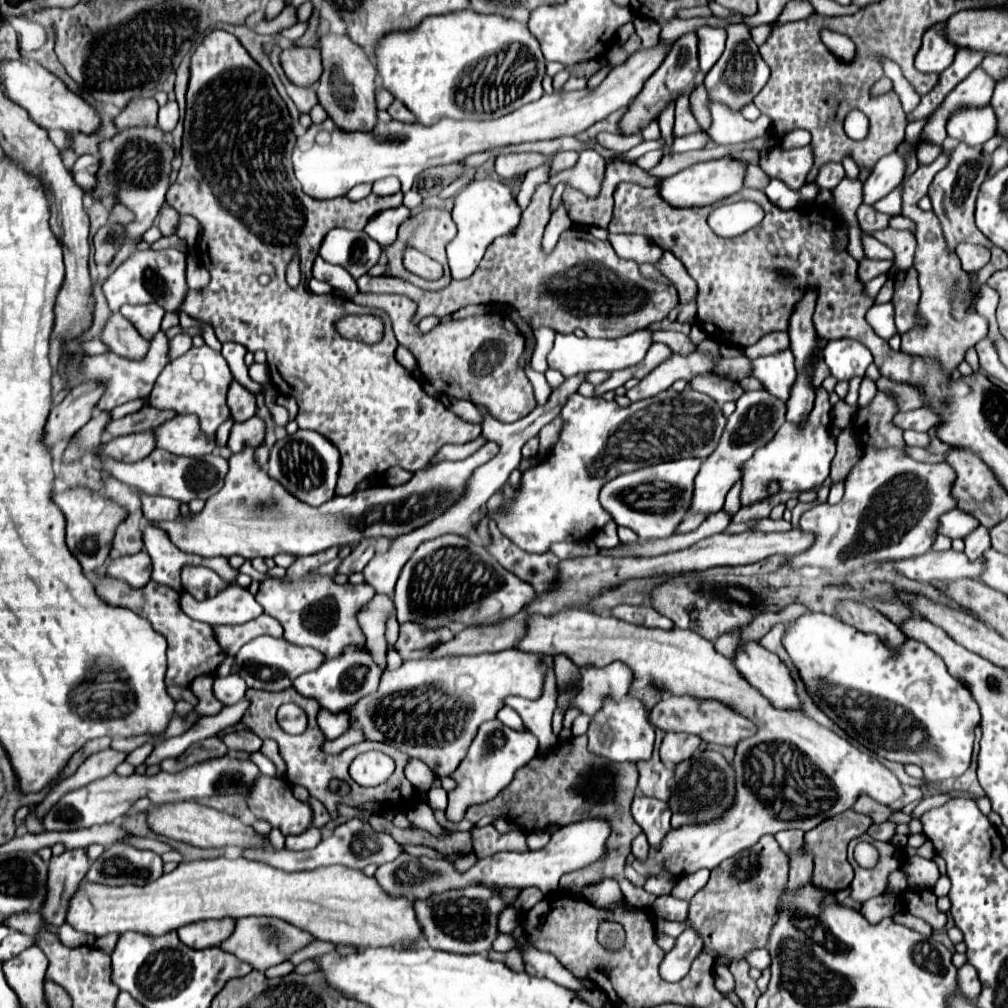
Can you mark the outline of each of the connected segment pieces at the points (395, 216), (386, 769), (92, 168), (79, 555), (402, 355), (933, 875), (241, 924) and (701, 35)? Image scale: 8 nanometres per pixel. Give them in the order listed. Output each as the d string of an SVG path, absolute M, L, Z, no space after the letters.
M400 205L400 207L394 207L394 209L386 209L382 213L378 213L376 217L370 219L370 223L366 225L366 233L378 241L382 247L386 245L392 245L396 241L396 233L398 233L398 227L410 217L410 209Z
M379 751L358 755L349 767L350 777L361 786L376 786L388 779L395 770L394 761Z
M80 155L78 161L74 163L72 171L86 171L90 175L96 175L98 167L100 167L100 157L98 155Z
M72 487L60 493L54 493L54 503L62 509L66 517L66 543L72 555L80 561L84 573L90 573L104 565L110 549L112 549L112 537L116 533L116 527L124 523L128 517L124 507L118 503L112 503L106 497L96 495L88 487Z
M398 347L398 349L396 349L396 361L398 361L406 371L414 373L414 369L416 369L416 359L412 357L412 353L410 353L406 347Z
M912 855L906 859L902 871L908 873L910 881L908 885L916 891L920 889L932 889L934 883L938 881L940 877L940 871L938 871L938 865L934 861L928 861L924 857L918 857L918 855Z
M242 917L242 919L238 919L234 933L220 947L224 951L236 955L238 959L244 959L246 963L252 963L254 969L266 971L268 967L280 965L292 953L304 949L312 941L314 941L314 935L308 935L308 931L300 931L298 927L292 927L290 923L286 923L282 919L274 919L274 917Z
M700 27L698 29L698 60L699 68L708 73L716 59L720 59L724 51L724 29L718 27Z

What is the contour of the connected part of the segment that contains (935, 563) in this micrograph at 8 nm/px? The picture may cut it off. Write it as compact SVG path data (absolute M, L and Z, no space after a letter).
M954 549L942 553L928 551L920 557L900 559L892 563L892 569L900 571L900 575L916 583L930 583L932 579L960 579L960 577L980 579L982 559L970 563L964 553L956 553Z

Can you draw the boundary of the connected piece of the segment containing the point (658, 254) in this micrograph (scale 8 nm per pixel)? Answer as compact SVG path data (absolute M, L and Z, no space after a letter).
M610 235L610 243L618 257L632 259L638 265L656 265L662 259L662 249L648 241L644 235Z

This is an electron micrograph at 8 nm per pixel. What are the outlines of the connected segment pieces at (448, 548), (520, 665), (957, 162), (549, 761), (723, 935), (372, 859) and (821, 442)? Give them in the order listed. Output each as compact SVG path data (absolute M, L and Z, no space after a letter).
M442 535L430 541L424 541L408 559L408 563L402 567L402 573L396 581L394 591L394 605L396 605L396 617L400 623L404 621L416 621L428 629L434 627L446 627L454 621L472 623L472 625L486 625L492 621L498 621L506 615L516 615L516 611L522 611L536 603L538 593L534 587L522 579L518 579L514 573L506 571L482 545L474 545L468 539L460 535Z
M506 649L498 653L482 653L472 657L442 657L442 659L416 659L404 661L396 671L384 671L380 679L380 687L374 695L360 699L352 709L352 727L362 729L366 739L384 741L410 757L422 759L436 775L450 775L460 761L464 759L472 739L476 737L478 727L484 721L496 717L496 713L504 707L504 699L508 695L518 695L524 699L538 699L542 695L544 679L546 679L546 663L534 655L516 649Z
M960 143L954 147L948 165L936 173L928 197L932 199L932 207L936 217L942 223L944 229L944 237L948 247L954 251L958 243L974 243L974 245L984 245L984 247L992 247L992 243L988 239L984 239L984 235L980 235L980 229L974 223L974 201L978 195L978 189L982 185L982 181L986 179L988 173L988 155L984 155L980 151L980 147L968 147L966 143Z
M570 737L568 741L550 747L546 755L536 755L528 765L516 771L512 783L492 801L472 805L466 811L466 819L478 823L480 817L512 817L512 807L516 807L516 827L528 835L532 831L546 831L550 827L562 827L568 823L596 819L604 815L612 823L612 835L608 837L608 855L592 867L582 867L580 871L570 871L560 877L560 891L584 899L584 887L596 885L604 879L620 879L624 875L624 859L630 853L632 839L642 831L630 813L630 803L636 791L638 771L634 763L612 763L610 759L600 759L588 751L588 737Z
M764 835L754 847L748 847L748 849L736 853L734 857L720 863L720 867L712 869L706 887L702 887L690 899L686 923L700 935L700 939L704 941L704 947L714 951L718 957L726 957L728 963L746 959L746 955L750 951L766 947L768 933L774 925L778 895L786 887L786 883L788 883L788 857L782 853L782 849L778 847L778 843L772 835Z
M352 819L352 821L336 827L334 833L330 837L322 839L314 849L306 849L306 851L282 849L282 851L276 851L276 849L268 847L268 851L242 851L242 857L254 859L254 861L264 861L264 863L268 863L276 869L284 869L284 871L310 871L310 869L328 867L328 865L346 865L346 867L352 867L352 869L364 869L366 865L390 863L402 851L404 851L402 845L398 845L388 833L378 833L366 821Z
M824 387L816 389L816 403L814 409L808 413L808 419L804 423L784 423L776 437L760 447L754 457L744 464L742 468L742 491L740 491L740 505L750 507L754 503L760 503L770 497L768 483L778 481L780 491L788 493L802 493L816 489L824 483L824 479L830 473L830 463L836 453L836 443L832 441L828 433L830 425L830 401L828 391Z

